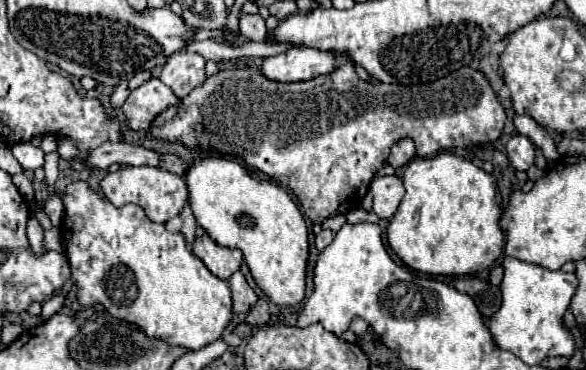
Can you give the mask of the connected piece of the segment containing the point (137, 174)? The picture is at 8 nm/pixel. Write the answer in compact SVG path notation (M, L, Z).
M150 165L124 167L124 169L118 169L116 173L108 173L100 181L100 189L102 189L102 195L112 205L122 207L122 205L134 203L134 205L142 207L146 217L150 217L150 221L154 221L154 223L166 223L170 217L176 217L188 199L184 177L162 171L158 167L150 167Z

